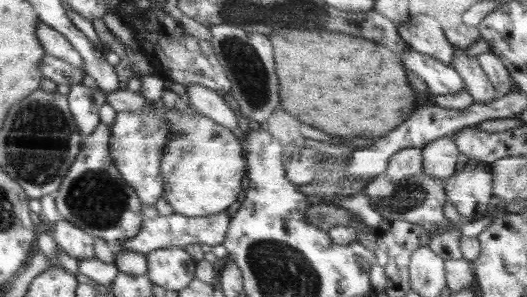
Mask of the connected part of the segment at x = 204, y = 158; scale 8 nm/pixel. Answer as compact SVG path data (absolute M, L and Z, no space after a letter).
M164 105L160 108L163 121L169 130L165 151L161 156L160 172L163 179L163 197L174 208L174 212L188 216L211 216L222 211L227 211L233 202L237 201L242 191L242 177L247 175L247 163L244 159L243 147L239 138L226 127L221 127L209 117L202 114L192 114L177 111Z

